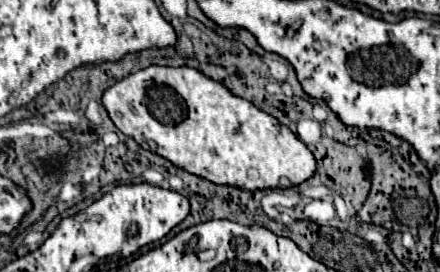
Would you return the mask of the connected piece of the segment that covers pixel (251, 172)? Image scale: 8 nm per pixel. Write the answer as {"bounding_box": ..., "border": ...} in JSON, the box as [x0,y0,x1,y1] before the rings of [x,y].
{"bounding_box":[102,65,316,189],"border":[[[150,65],[116,81],[102,95],[102,105],[112,123],[140,147],[158,153],[172,165],[182,167],[218,185],[234,185],[240,189],[272,189],[294,187],[306,181],[316,171],[316,159],[310,149],[272,115],[254,107],[250,101],[236,97],[218,81],[212,81],[202,71],[192,67],[160,67]]]}

